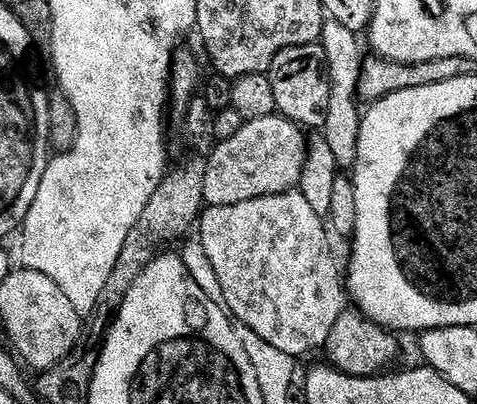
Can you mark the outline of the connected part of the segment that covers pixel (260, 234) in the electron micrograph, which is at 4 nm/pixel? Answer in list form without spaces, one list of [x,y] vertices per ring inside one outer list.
[[[299,191],[253,198],[249,202],[237,202],[237,206],[204,207],[197,225],[197,238],[205,246],[209,262],[213,262],[217,282],[221,282],[226,311],[243,328],[253,330],[269,346],[277,346],[277,350],[285,350],[285,354],[296,358],[318,348],[320,351],[326,345],[337,318],[345,310],[345,280],[329,254],[324,217],[309,207],[309,201]]]

